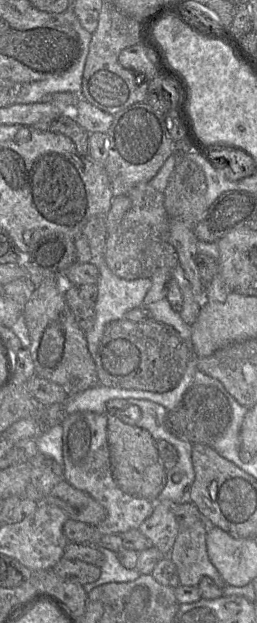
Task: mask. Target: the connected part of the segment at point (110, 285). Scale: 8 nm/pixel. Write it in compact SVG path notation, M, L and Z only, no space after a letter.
M105 259L90 262L99 270L98 297L94 306L95 322L86 333L88 350L95 361L106 326L112 321L123 319L125 314L142 307L143 300L152 286L151 278L125 280L116 276L107 266Z

